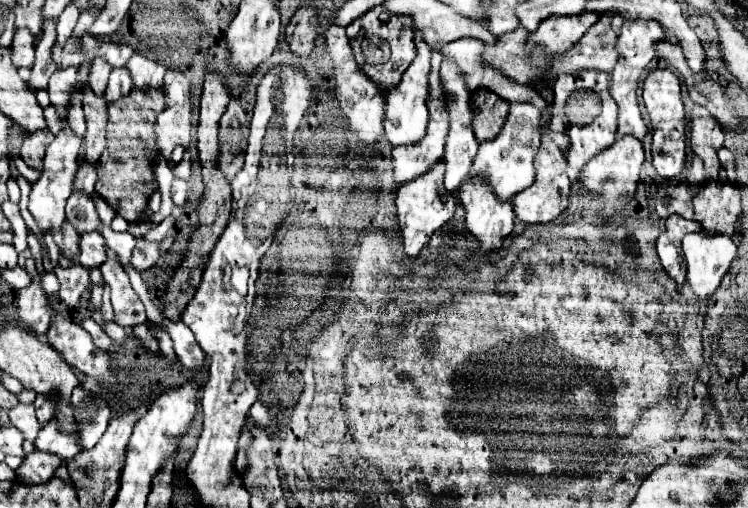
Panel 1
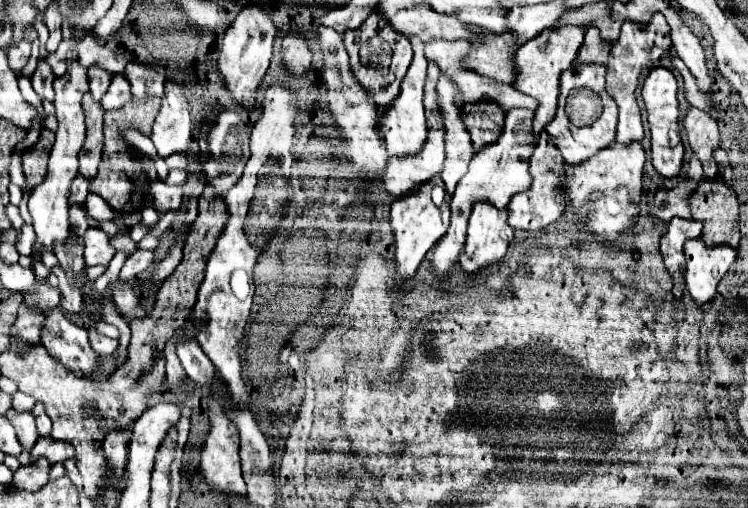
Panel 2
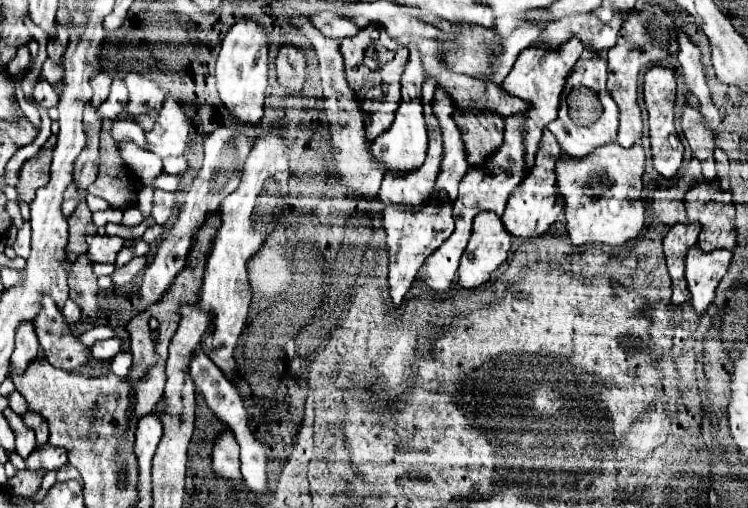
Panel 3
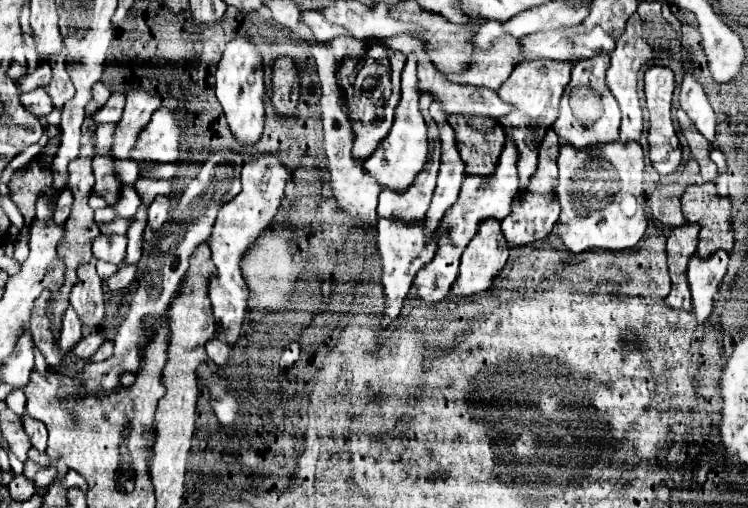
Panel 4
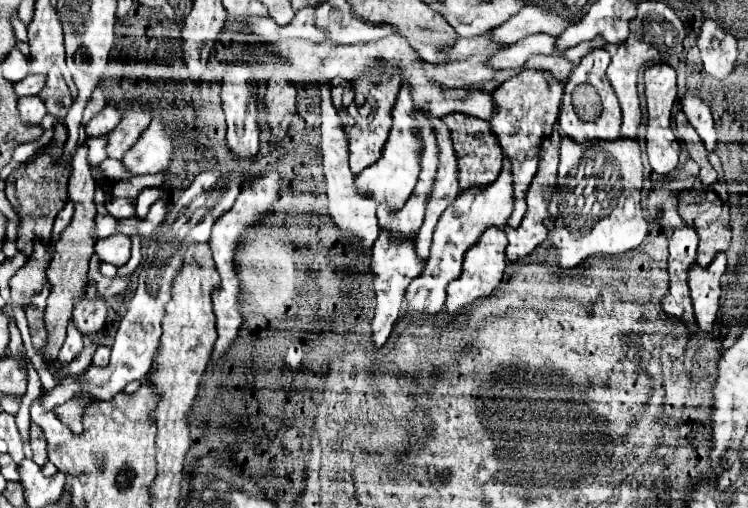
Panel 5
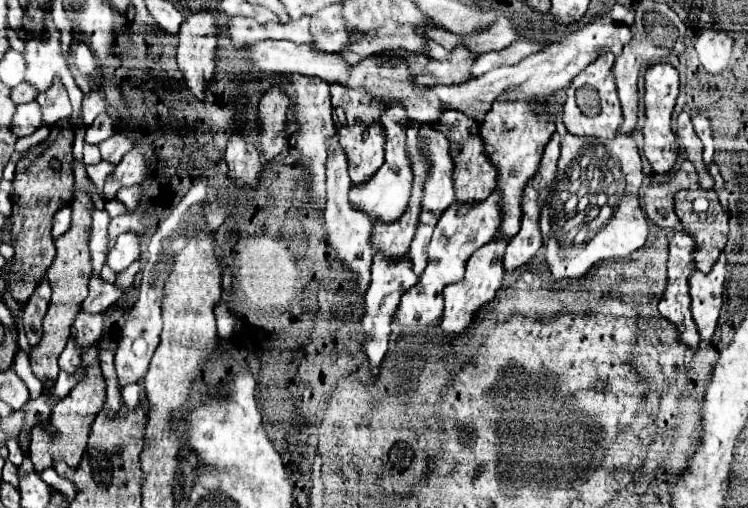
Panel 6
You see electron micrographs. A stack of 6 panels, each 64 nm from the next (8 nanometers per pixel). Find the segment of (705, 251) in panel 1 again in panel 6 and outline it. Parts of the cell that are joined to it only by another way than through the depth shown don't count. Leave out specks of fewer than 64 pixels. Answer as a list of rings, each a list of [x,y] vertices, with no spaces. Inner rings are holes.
[[[720,254],[716,264],[708,274],[694,270],[690,276],[690,296],[692,296],[692,316],[698,326],[702,340],[710,340],[716,328],[716,320],[722,306],[726,274],[726,256]]]

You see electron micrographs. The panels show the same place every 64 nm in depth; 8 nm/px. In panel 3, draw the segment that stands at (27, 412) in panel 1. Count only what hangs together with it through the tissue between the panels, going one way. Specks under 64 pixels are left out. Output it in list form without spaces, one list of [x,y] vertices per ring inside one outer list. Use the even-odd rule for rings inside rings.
[[[10,408],[4,410],[4,416],[8,418],[8,424],[10,428],[14,430],[16,434],[16,452],[26,458],[34,448],[36,448],[36,436],[32,434],[32,428],[28,428],[22,420],[22,416],[18,416],[16,412],[12,412]]]

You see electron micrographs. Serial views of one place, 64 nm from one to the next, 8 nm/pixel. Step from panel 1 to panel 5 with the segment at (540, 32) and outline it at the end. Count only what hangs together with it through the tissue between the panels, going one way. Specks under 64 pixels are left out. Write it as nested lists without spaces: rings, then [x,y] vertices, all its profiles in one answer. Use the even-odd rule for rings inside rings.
[[[524,68],[514,78],[506,80],[500,88],[496,88],[494,102],[498,106],[496,114],[490,118],[490,128],[498,136],[504,154],[512,160],[514,172],[514,212],[508,218],[510,226],[518,226],[524,212],[526,212],[526,190],[536,174],[538,168],[538,148],[546,136],[550,136],[552,126],[560,112],[564,82],[556,80],[548,70],[534,70]]]

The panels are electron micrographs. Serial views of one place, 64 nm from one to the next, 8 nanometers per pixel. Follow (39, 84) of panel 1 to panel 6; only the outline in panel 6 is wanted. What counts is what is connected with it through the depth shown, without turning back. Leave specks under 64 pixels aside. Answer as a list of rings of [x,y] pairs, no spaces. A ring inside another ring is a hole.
[[[36,100],[32,102],[24,102],[18,104],[16,114],[12,118],[12,128],[18,136],[28,136],[32,132],[36,132],[40,128],[42,120],[40,120],[40,104],[36,104]]]

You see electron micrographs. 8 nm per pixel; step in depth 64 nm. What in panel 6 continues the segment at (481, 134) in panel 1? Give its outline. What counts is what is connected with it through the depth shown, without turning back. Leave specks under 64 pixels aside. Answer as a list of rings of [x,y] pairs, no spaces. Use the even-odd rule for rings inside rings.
[[[458,112],[440,116],[436,122],[448,140],[450,140],[450,154],[454,160],[454,188],[456,188],[456,202],[480,202],[496,188],[496,168],[488,156],[484,156],[484,140],[480,140],[480,124],[468,116],[458,116]]]

